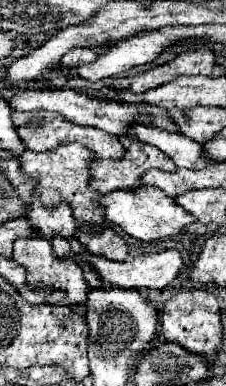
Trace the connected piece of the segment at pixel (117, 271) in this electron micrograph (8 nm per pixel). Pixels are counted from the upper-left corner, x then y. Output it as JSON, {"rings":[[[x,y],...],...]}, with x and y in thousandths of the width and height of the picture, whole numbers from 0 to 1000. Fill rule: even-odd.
{"rings":[[[748,642],[686,658],[633,658],[580,679],[500,679],[456,663],[376,658],[376,674],[412,684],[438,715],[527,746],[730,746],[810,694],[810,663],[792,648]]]}

